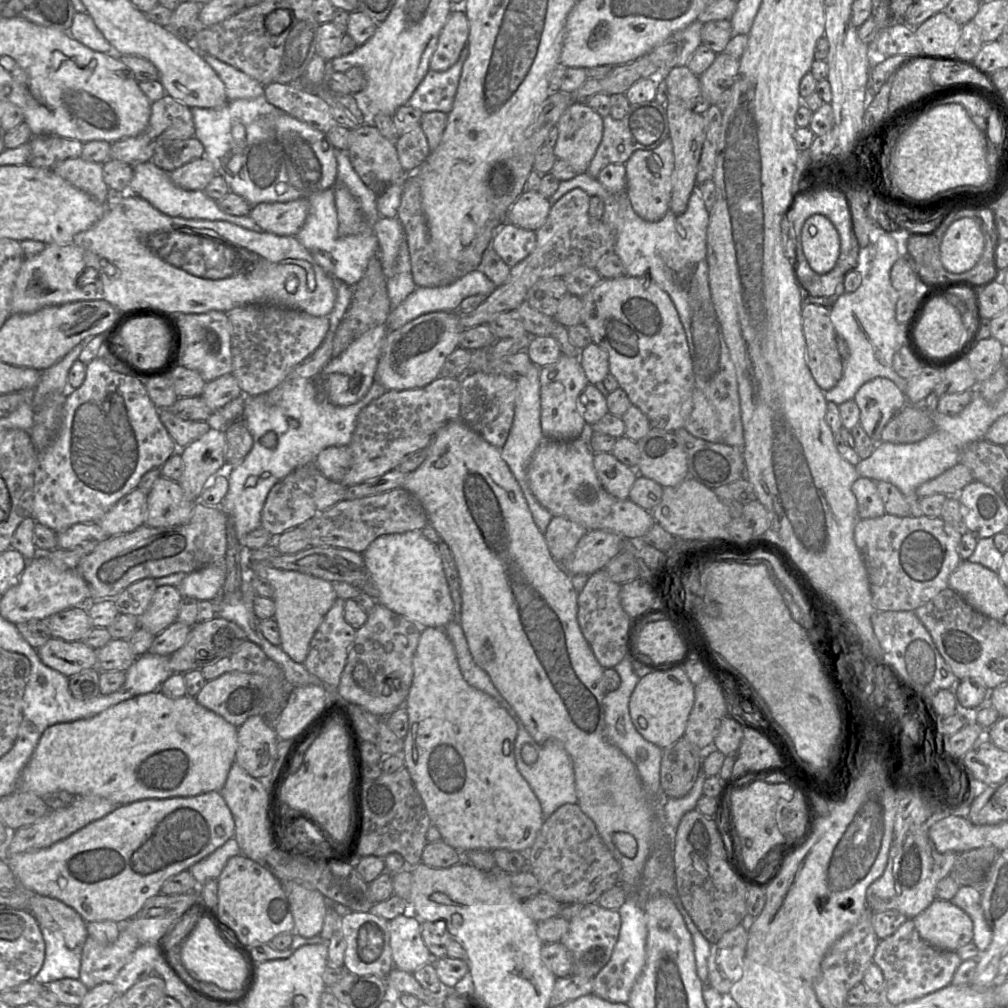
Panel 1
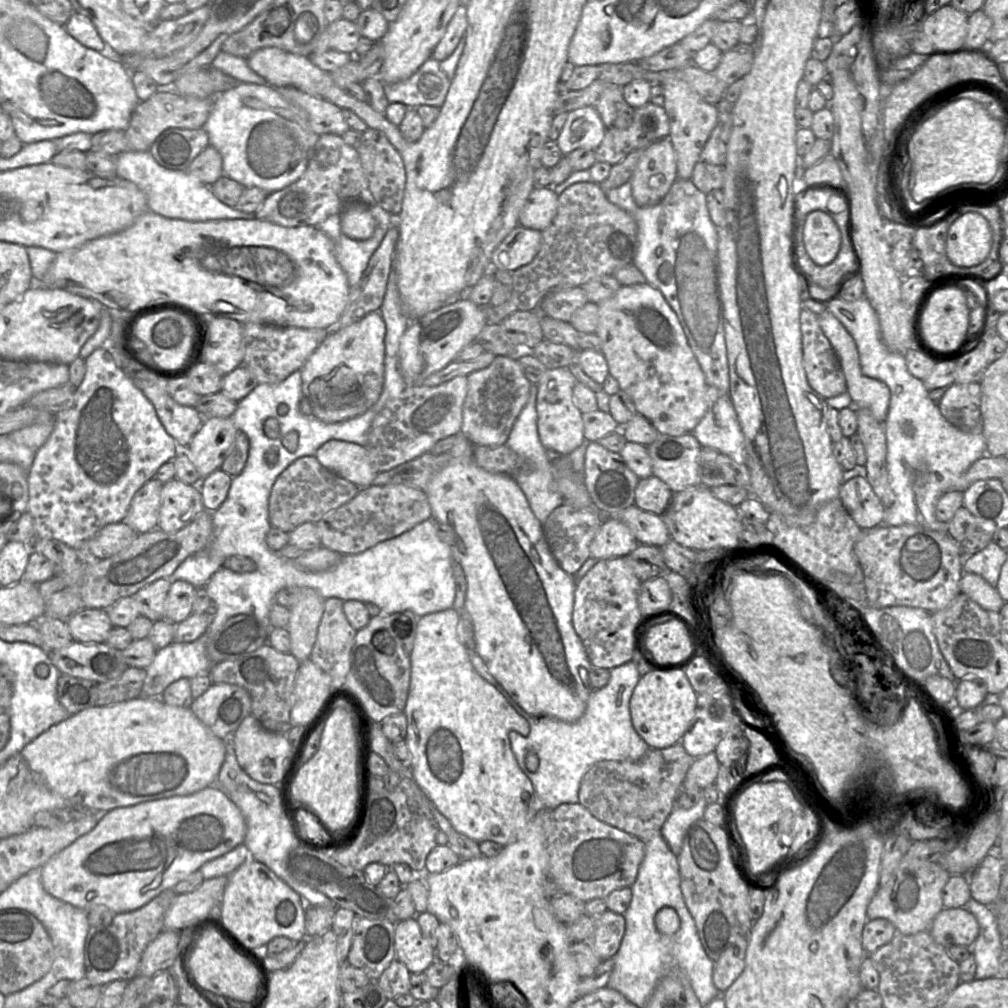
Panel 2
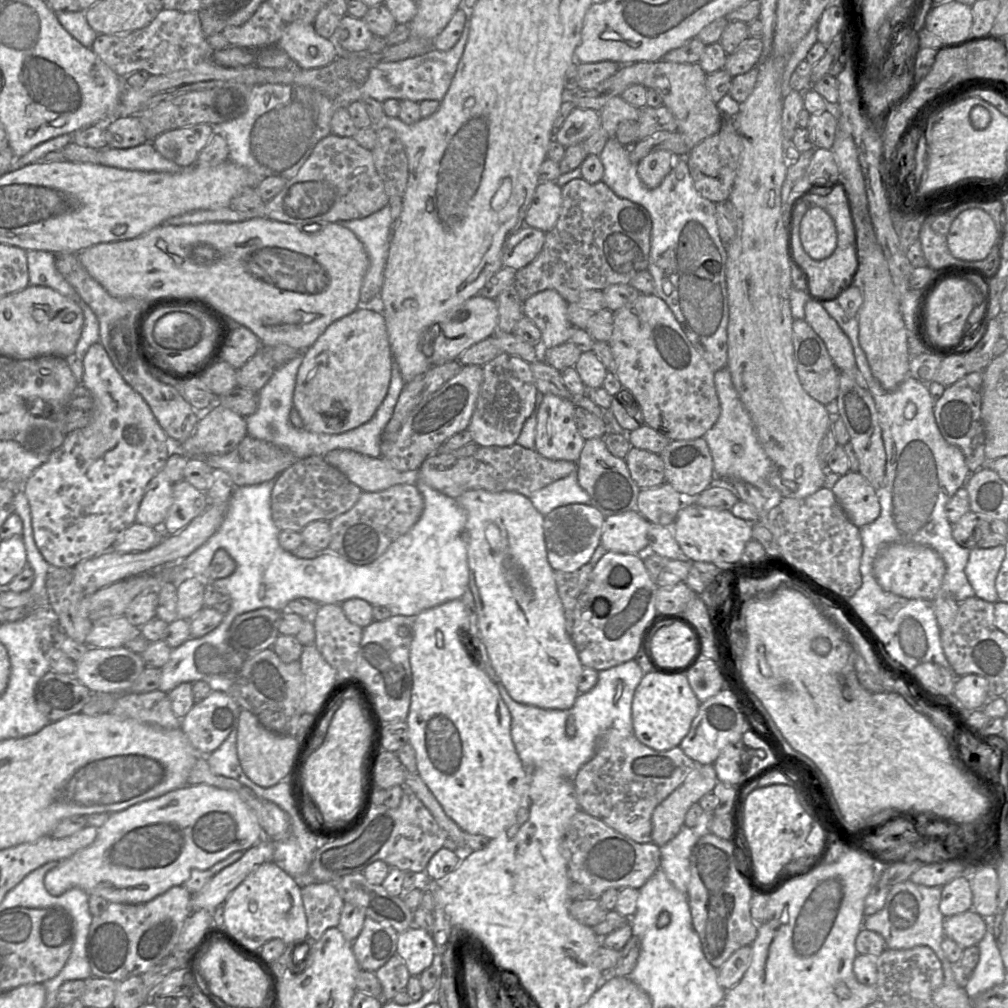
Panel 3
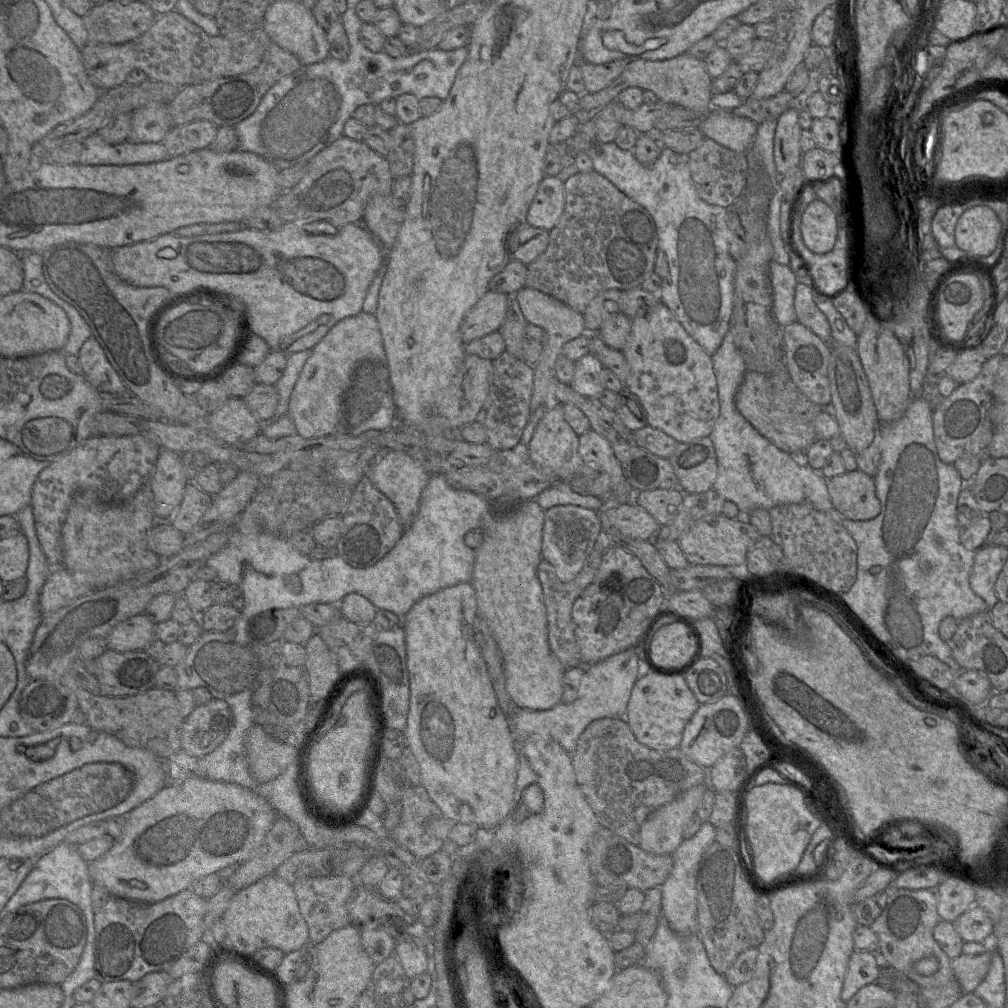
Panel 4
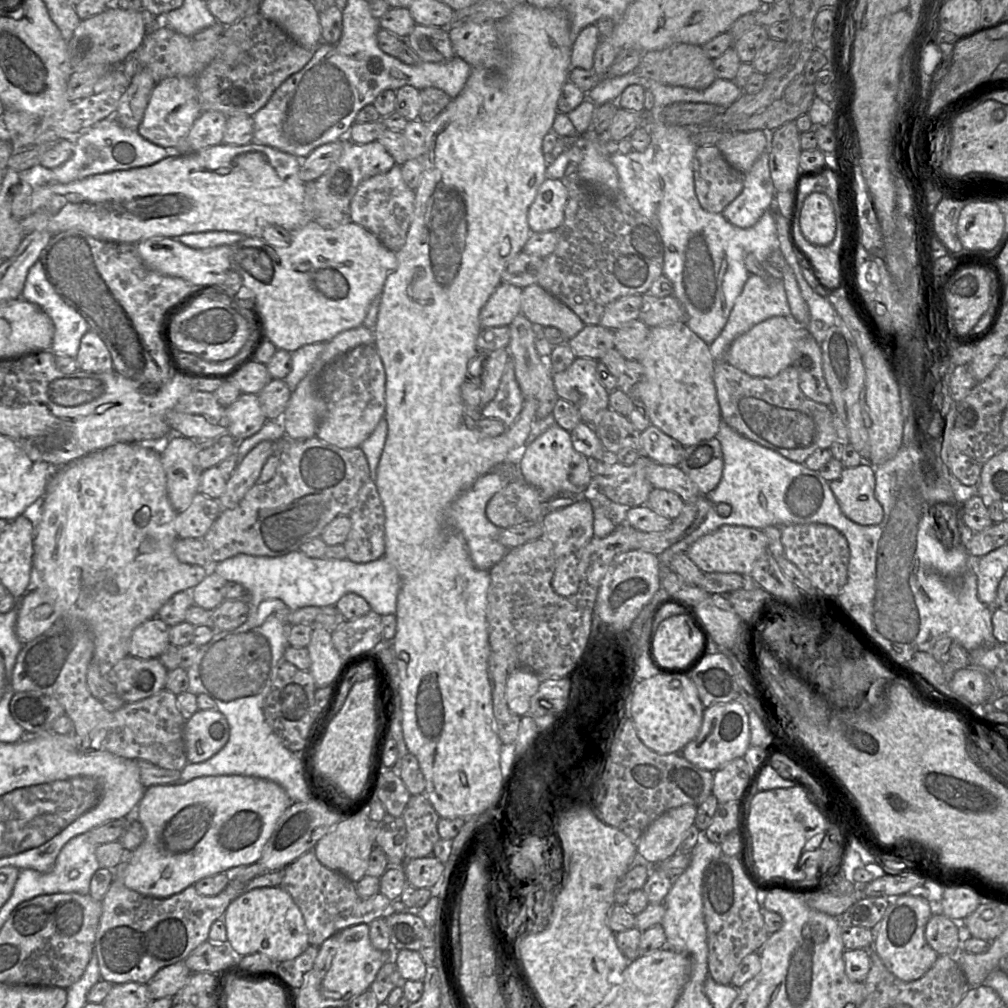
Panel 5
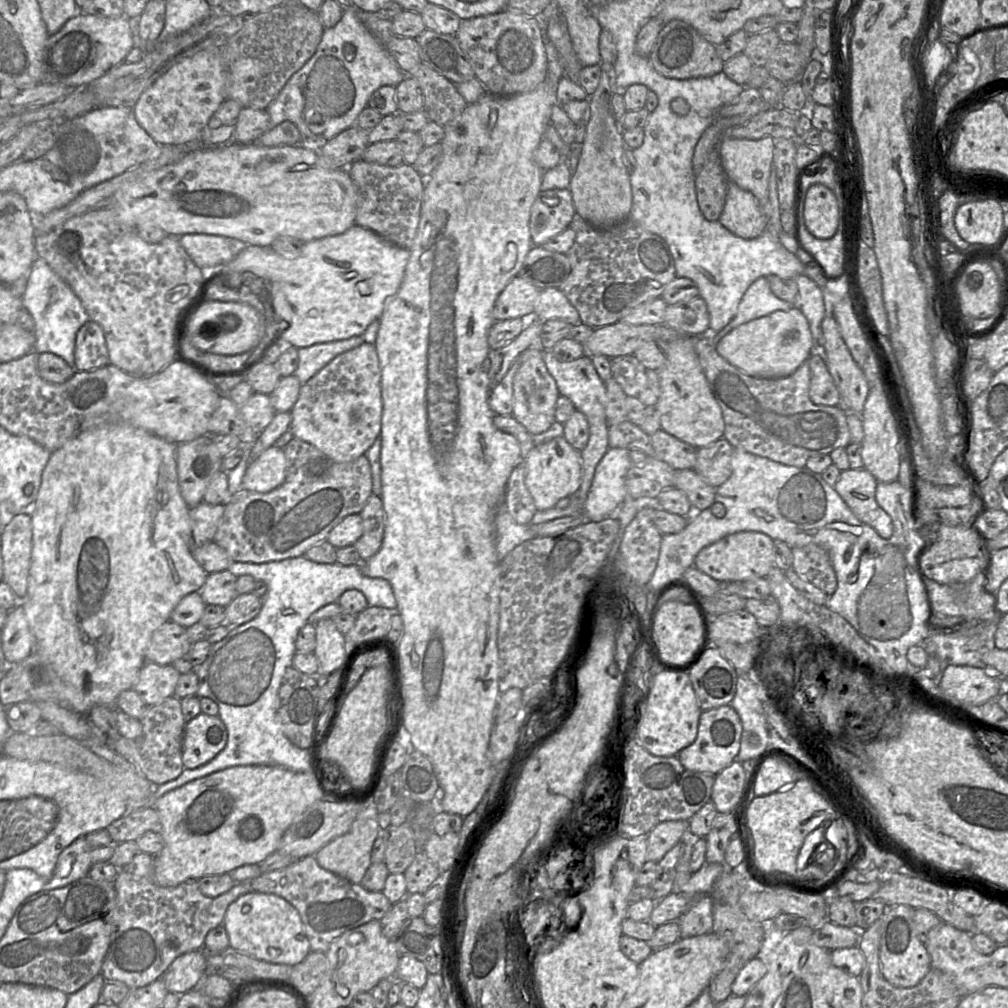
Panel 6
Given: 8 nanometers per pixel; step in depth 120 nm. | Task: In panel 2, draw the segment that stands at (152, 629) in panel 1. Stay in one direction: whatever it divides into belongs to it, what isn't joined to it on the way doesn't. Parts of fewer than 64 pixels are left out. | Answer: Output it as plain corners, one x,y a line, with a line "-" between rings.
187,581
172,582
165,601
164,617
174,624
179,624
192,614
192,605
197,588

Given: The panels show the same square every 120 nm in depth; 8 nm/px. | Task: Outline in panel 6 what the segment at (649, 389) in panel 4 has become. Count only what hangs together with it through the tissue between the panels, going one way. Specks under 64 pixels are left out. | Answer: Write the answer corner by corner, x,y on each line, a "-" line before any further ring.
678,337
668,343
667,360
657,375
660,397
654,407
659,413
661,430
697,449
723,438
722,411
700,365
693,337

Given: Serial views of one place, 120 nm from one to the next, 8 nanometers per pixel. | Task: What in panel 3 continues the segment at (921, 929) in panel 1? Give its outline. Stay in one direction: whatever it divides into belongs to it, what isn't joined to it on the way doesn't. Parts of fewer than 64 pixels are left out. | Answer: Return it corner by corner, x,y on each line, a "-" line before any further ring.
973,909
946,917
944,921
945,936
964,949
977,945
987,931
987,920

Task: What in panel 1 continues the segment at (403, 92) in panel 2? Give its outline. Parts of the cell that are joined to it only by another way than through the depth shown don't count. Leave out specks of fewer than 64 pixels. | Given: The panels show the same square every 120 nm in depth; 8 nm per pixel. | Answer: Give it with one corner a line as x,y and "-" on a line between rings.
466,43
458,61
446,71
429,70
407,105
424,112
440,111
448,114
453,107
462,67
469,54

